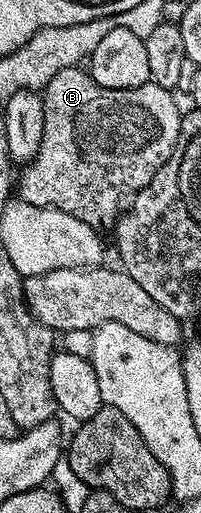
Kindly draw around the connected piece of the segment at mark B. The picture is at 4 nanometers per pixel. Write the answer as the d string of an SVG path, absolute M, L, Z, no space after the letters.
M81 65L56 72L42 94L44 140L40 140L37 156L25 163L22 179L17 179L17 197L28 204L59 209L95 228L113 227L123 213L124 203L146 187L172 156L184 117L174 97L152 81L140 88L102 88Z

